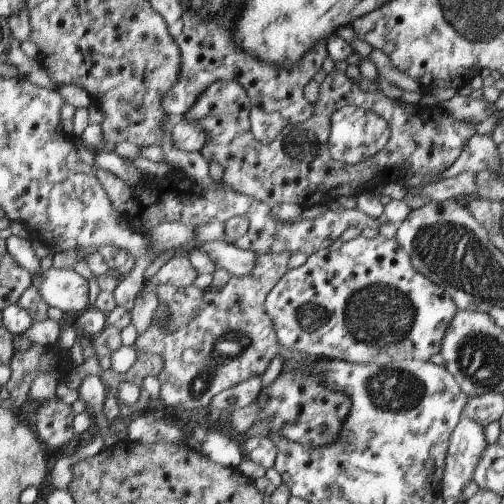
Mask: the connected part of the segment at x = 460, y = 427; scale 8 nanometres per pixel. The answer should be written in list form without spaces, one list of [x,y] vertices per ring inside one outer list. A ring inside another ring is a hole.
[[[461,417],[451,432],[439,484],[443,500],[461,500],[462,487],[472,480],[473,470],[488,443],[483,428],[467,417]]]

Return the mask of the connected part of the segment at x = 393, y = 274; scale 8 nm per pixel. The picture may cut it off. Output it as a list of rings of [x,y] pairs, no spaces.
[[[358,235],[346,242],[332,243],[327,248],[307,255],[301,266],[285,271],[285,274],[279,278],[275,286],[267,293],[263,306],[265,314],[271,319],[276,340],[281,348],[291,348],[295,352],[309,354],[311,358],[320,357],[327,358],[329,361],[343,360],[357,364],[376,364],[377,366],[385,366],[388,362],[393,362],[394,360],[406,361],[415,359],[421,362],[427,361],[430,356],[440,351],[440,342],[444,332],[451,324],[455,312],[457,312],[457,306],[453,304],[449,294],[444,294],[443,288],[433,284],[428,278],[413,270],[408,254],[399,246],[396,239],[393,237],[387,239],[381,235],[371,239]]]

